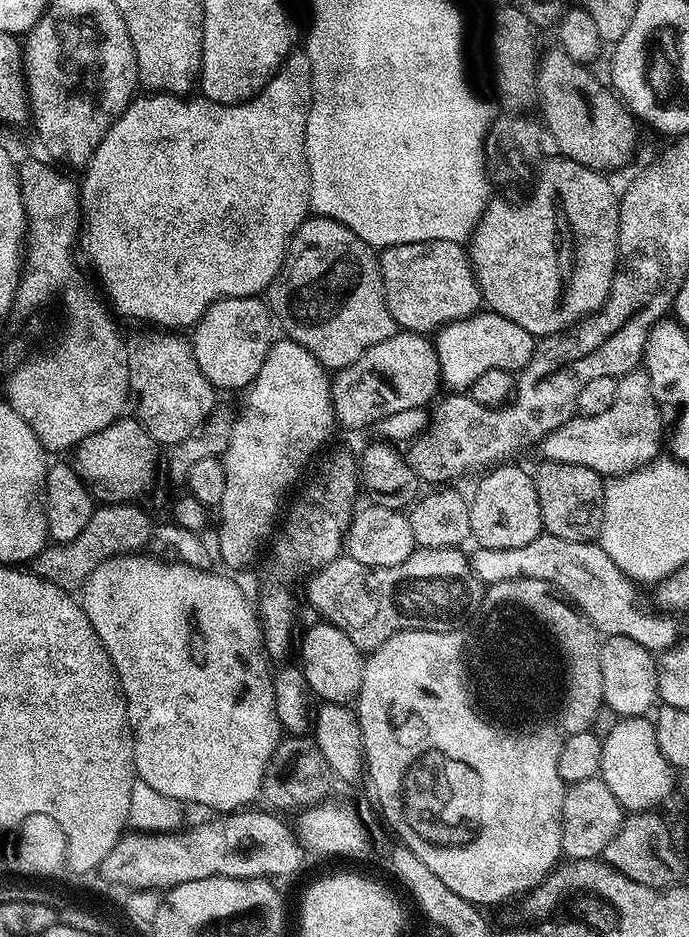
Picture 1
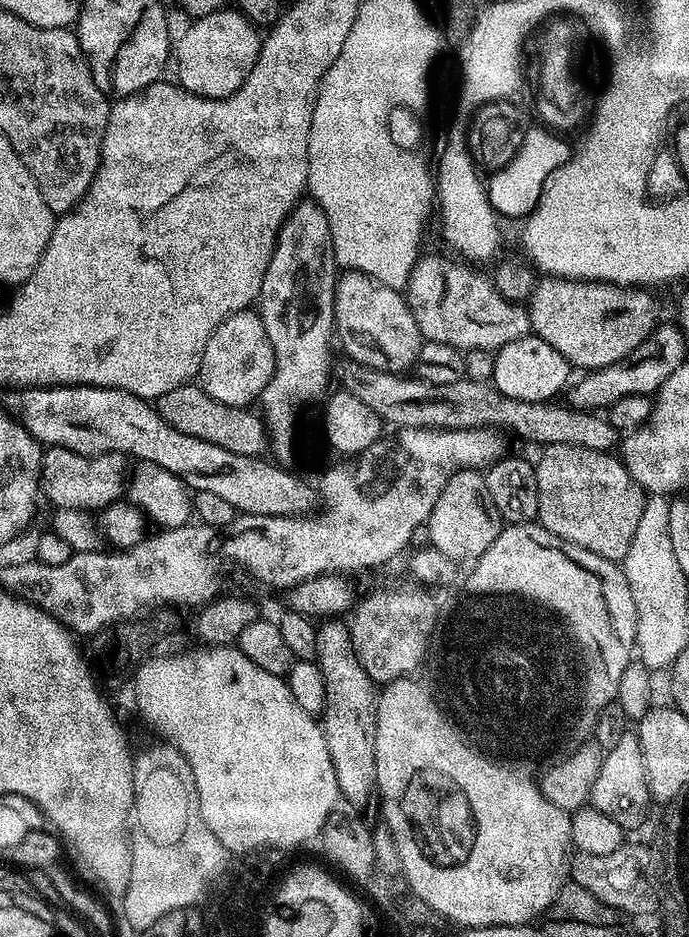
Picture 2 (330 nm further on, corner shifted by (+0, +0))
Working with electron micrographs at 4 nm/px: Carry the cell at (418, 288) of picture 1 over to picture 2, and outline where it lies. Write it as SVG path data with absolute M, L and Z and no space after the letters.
M427 254L421 255L408 279L406 289L408 308L414 314L414 322L418 322L418 330L425 341L433 340L446 346L454 346L461 350L473 348L492 352L499 350L510 342L518 342L532 332L532 323L528 317L527 307L523 303L513 302L496 289L491 279L486 280L466 268L436 260Z

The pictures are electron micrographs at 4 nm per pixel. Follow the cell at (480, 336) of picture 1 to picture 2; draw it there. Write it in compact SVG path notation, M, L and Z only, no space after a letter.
M530 334L518 342L510 342L502 346L495 353L496 361L494 362L494 374L491 383L504 396L518 398L522 402L531 404L543 404L551 401L560 391L569 383L568 372L570 365L550 342L546 342L538 335Z

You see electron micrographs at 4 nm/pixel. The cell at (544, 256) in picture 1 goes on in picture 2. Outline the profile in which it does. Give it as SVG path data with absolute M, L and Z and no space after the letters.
M544 278L537 283L532 291L526 307L532 323L532 332L540 336L562 358L566 358L573 369L595 370L605 368L619 360L627 360L628 356L642 342L656 331L661 319L660 308L651 296L651 291L640 286L619 286L616 284L601 284L585 280L562 280L559 278Z

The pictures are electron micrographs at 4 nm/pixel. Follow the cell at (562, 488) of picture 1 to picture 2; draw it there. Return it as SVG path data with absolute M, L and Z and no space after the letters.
M550 444L543 449L540 460L535 461L538 478L538 523L550 534L562 538L566 542L574 542L574 546L582 546L582 550L590 550L607 560L622 562L630 550L630 542L634 542L634 533L638 531L638 522L642 518L646 493L638 481L628 473L623 459L612 452L586 450L586 446L570 446L569 444Z

